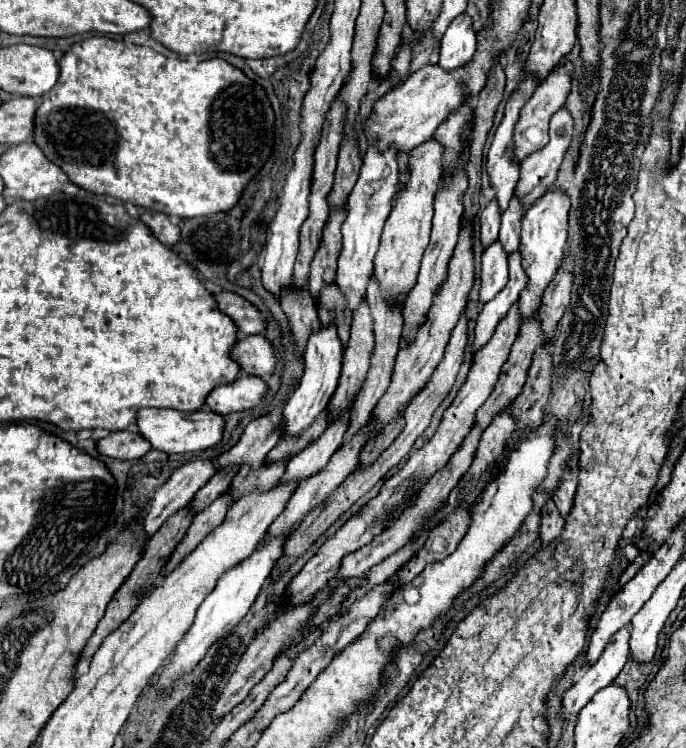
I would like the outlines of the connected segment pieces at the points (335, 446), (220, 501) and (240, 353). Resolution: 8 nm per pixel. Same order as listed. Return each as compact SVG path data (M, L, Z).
M343 414L343 418L339 418L339 422L329 424L317 442L309 444L303 452L299 452L297 456L293 456L289 460L281 482L301 484L307 478L311 478L313 474L319 474L327 466L331 456L339 450L347 424L349 424L349 414Z
M221 494L207 510L199 512L199 514L193 518L187 534L183 536L183 540L181 540L179 546L177 546L177 550L175 550L173 556L167 560L167 564L163 566L163 570L161 570L163 576L171 574L171 570L175 570L175 568L179 566L179 562L181 562L187 554L191 554L191 552L197 548L197 544L199 544L213 528L217 528L217 526L223 522L229 504L231 504L231 496L229 496L229 494Z
M265 336L239 338L235 352L231 354L241 364L243 374L267 378L277 370L277 352Z

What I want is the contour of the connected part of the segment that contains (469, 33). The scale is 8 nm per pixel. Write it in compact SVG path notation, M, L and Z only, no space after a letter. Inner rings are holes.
M459 14L447 28L445 36L441 38L441 56L439 64L445 70L459 68L467 60L473 58L475 54L475 30L473 30L473 20L469 14Z

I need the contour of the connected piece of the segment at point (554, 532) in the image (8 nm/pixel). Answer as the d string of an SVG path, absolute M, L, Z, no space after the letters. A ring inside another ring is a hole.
M547 502L541 510L541 544L547 546L563 532L565 520L559 516L559 510L553 502Z

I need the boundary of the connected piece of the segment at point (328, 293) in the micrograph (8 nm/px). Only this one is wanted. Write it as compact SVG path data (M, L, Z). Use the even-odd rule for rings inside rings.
M337 282L325 284L321 290L321 300L319 300L319 318L321 322L339 322L339 336L343 338L343 346L347 344L349 338L349 326L351 326L351 312L347 308L347 298L337 286Z

